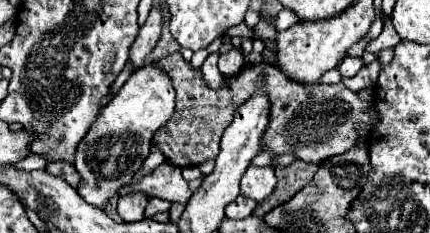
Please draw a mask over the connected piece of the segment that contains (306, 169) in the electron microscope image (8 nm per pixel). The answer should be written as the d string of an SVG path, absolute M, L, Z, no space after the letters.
M293 161L287 167L277 167L274 170L278 180L277 187L275 187L273 195L269 195L267 199L257 203L257 207L253 209L253 215L263 217L273 207L289 201L301 187L305 187L305 183L309 183L309 179L313 179L317 167L319 165L305 163L305 161Z

